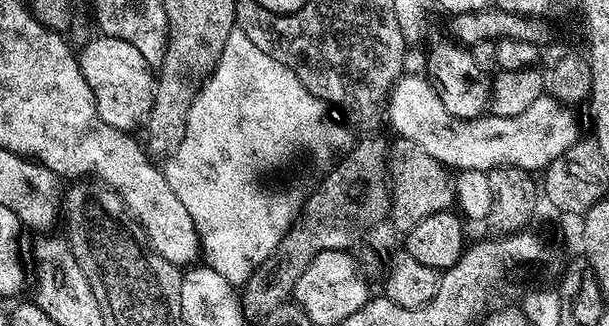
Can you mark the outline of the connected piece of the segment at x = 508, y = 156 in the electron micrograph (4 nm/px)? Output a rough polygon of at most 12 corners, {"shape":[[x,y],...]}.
{"shape":[[426,77],[395,83],[386,121],[460,170],[542,172],[581,137],[555,97],[521,116],[458,118]]}

